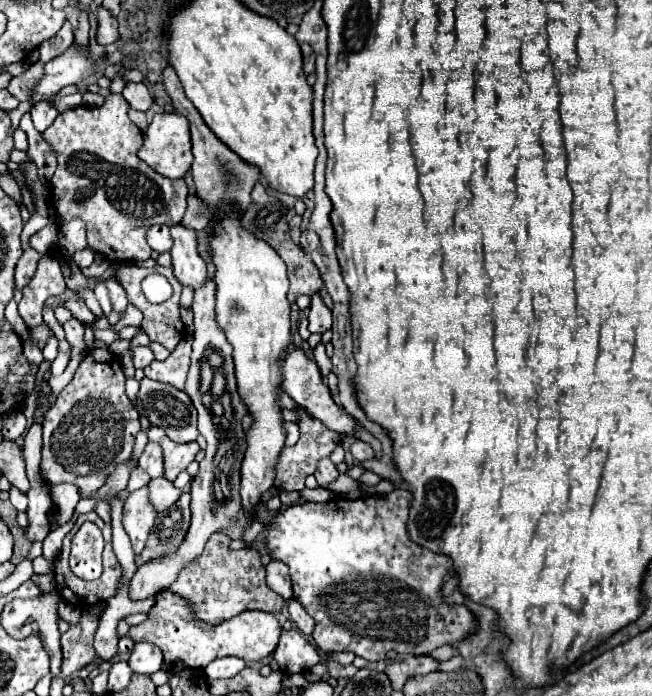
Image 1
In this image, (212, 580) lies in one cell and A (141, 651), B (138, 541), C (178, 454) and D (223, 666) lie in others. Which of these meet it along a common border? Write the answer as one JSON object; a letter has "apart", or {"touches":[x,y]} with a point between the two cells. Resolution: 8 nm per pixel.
{"A":"apart","B":"apart","C":"apart","D":"apart"}

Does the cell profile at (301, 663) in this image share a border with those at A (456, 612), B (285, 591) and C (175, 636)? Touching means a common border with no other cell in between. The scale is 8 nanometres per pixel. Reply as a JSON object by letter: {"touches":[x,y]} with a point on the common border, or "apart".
{"A":{"touches":[315,646]},"B":"apart","C":{"touches":[277,642]}}

